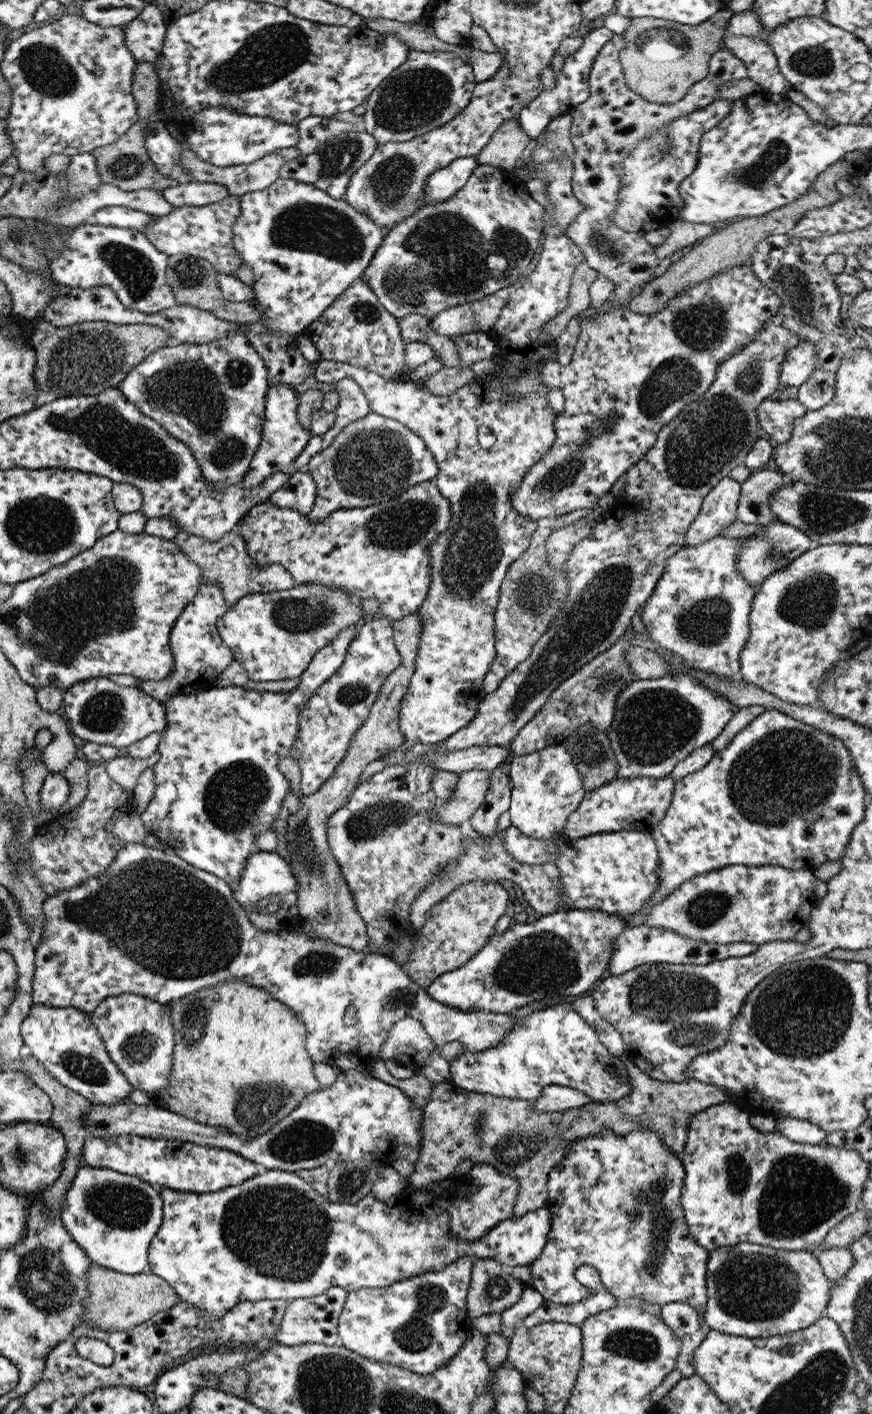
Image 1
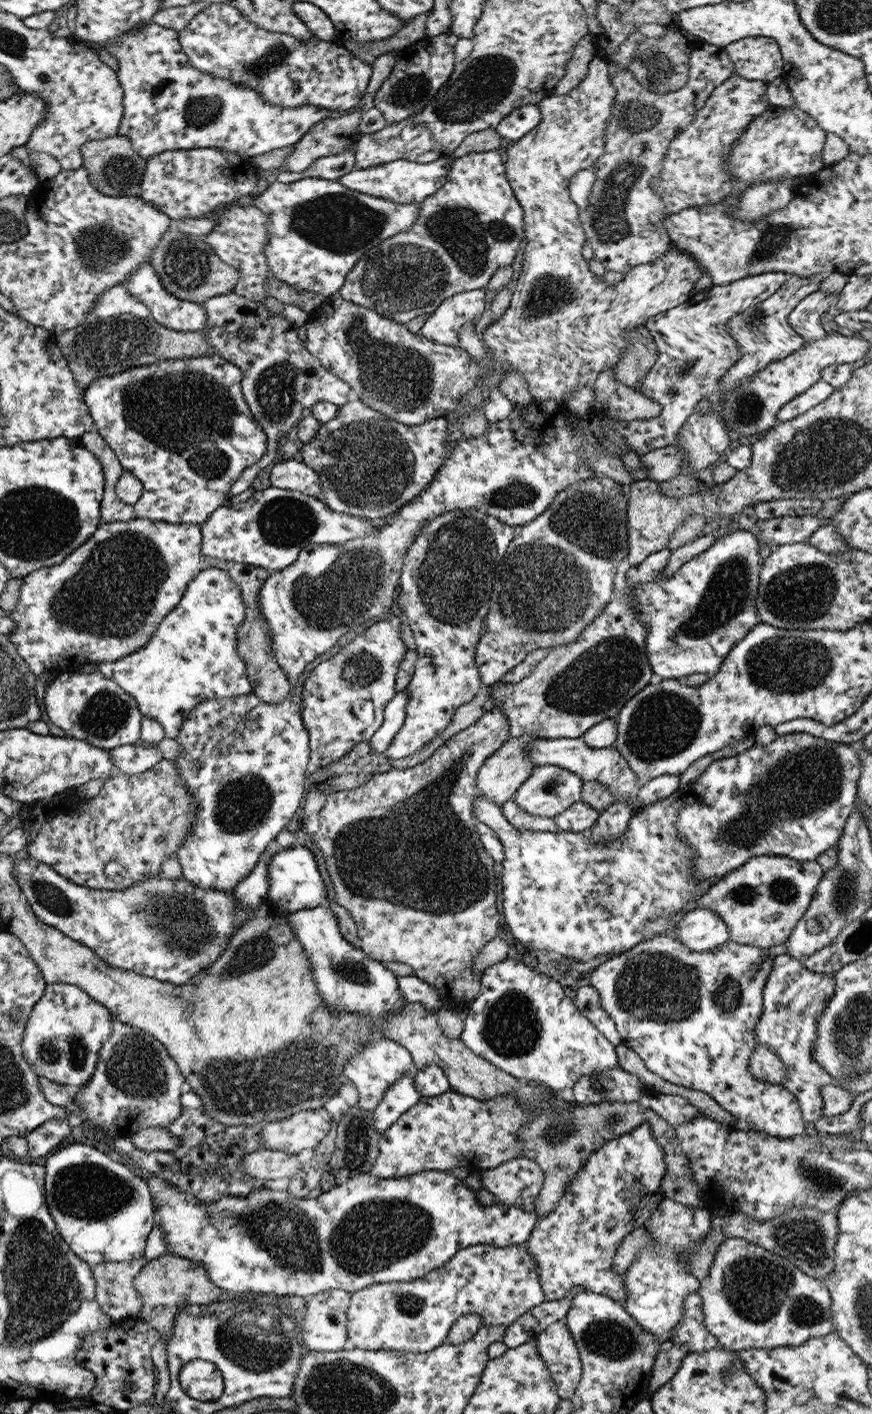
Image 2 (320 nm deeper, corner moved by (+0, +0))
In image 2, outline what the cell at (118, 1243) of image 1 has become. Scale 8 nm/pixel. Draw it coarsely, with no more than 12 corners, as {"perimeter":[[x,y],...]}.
{"perimeter":[[83,1143],[45,1160],[63,1243],[91,1267],[141,1258],[143,1178]]}

